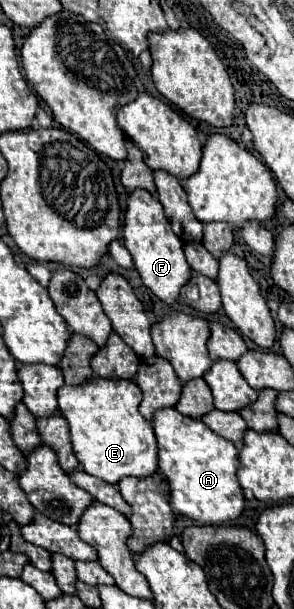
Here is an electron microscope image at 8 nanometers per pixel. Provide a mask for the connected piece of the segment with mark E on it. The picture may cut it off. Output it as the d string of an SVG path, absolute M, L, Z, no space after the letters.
M92 378L80 386L62 386L58 390L58 406L70 424L74 454L84 472L118 484L126 476L150 476L158 472L158 444L152 424L142 418L138 406L142 390L132 380Z

